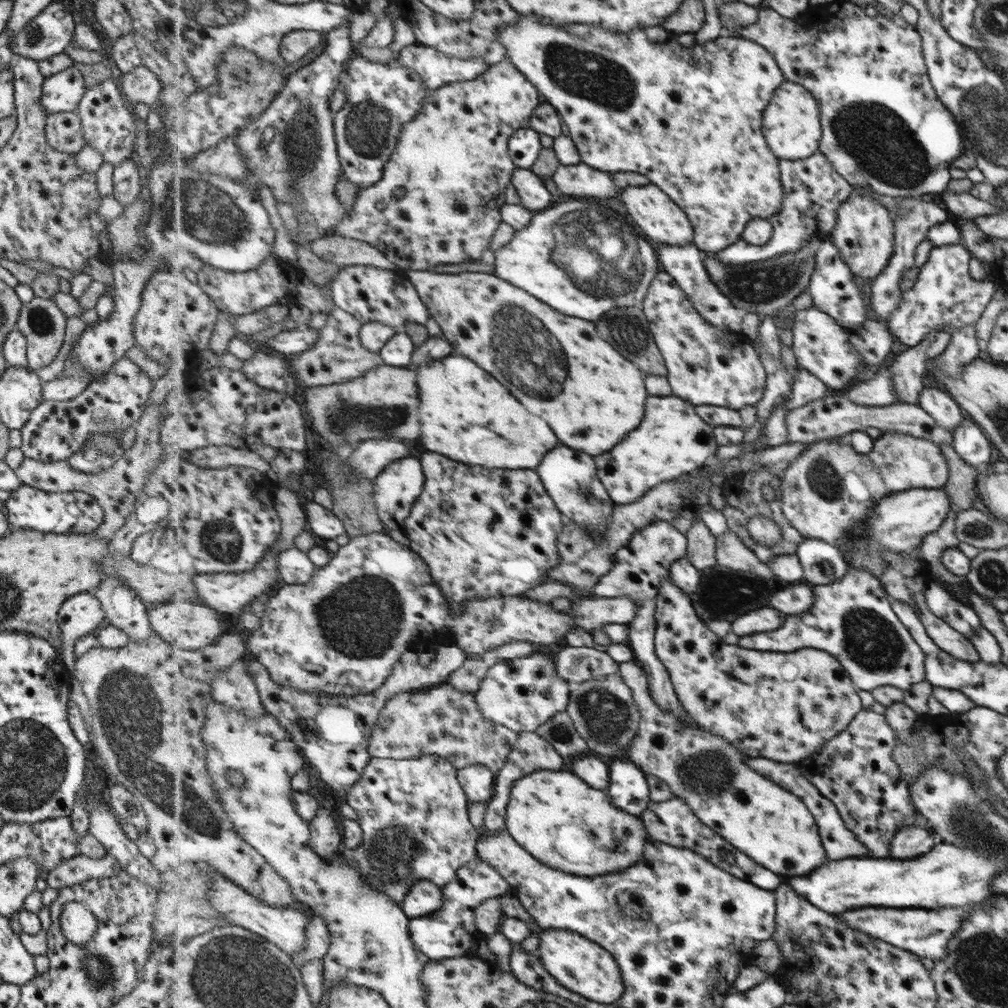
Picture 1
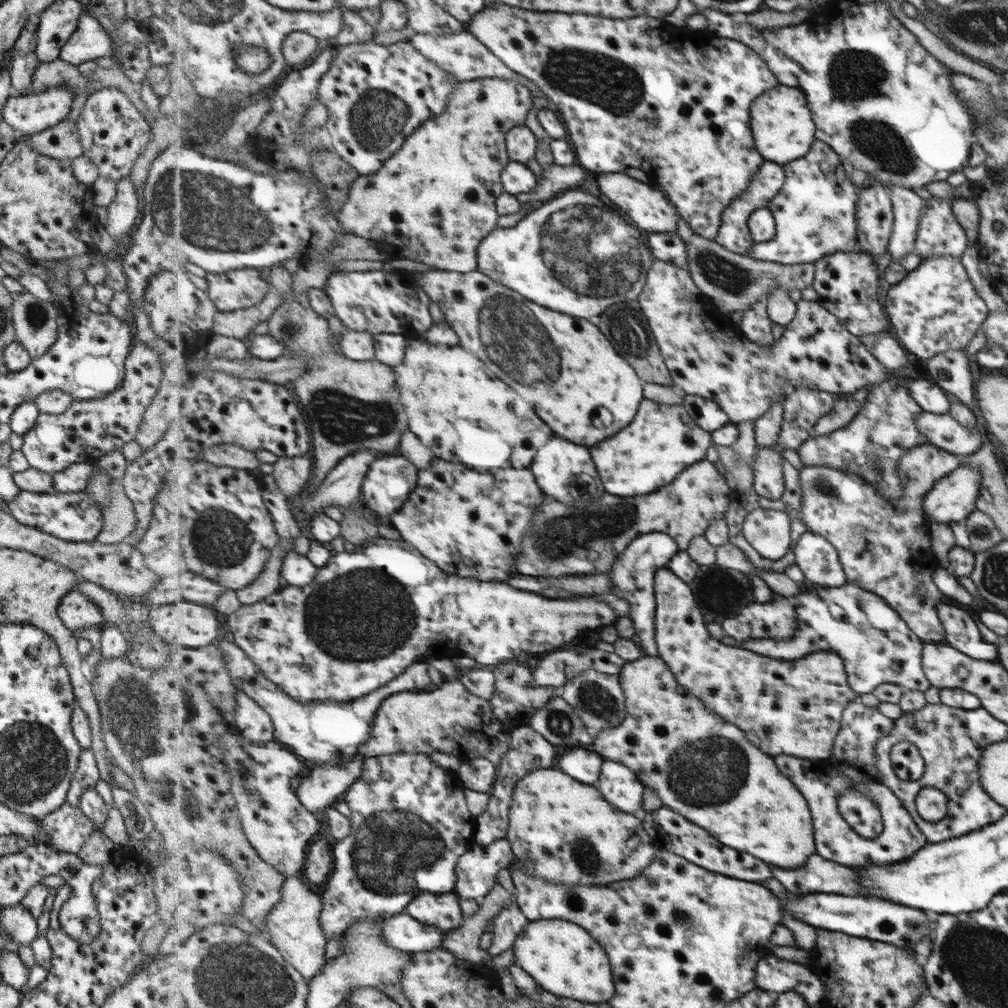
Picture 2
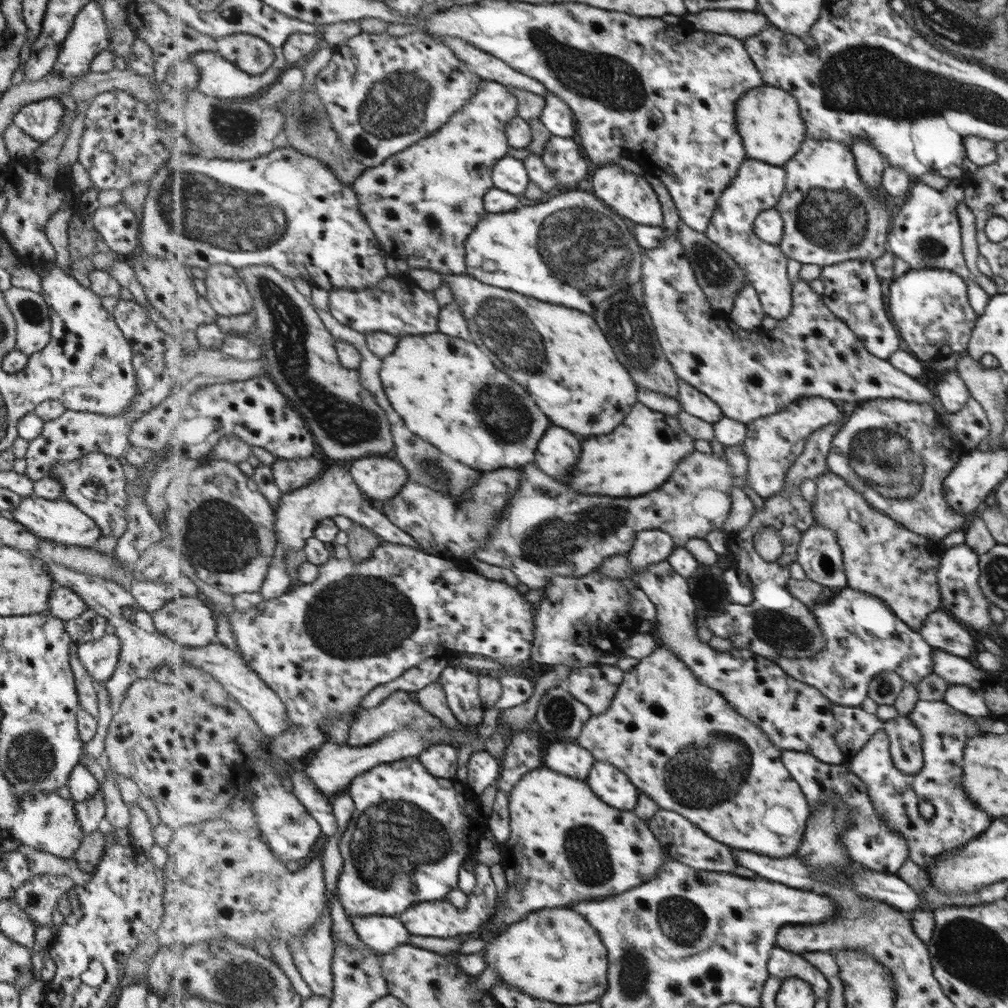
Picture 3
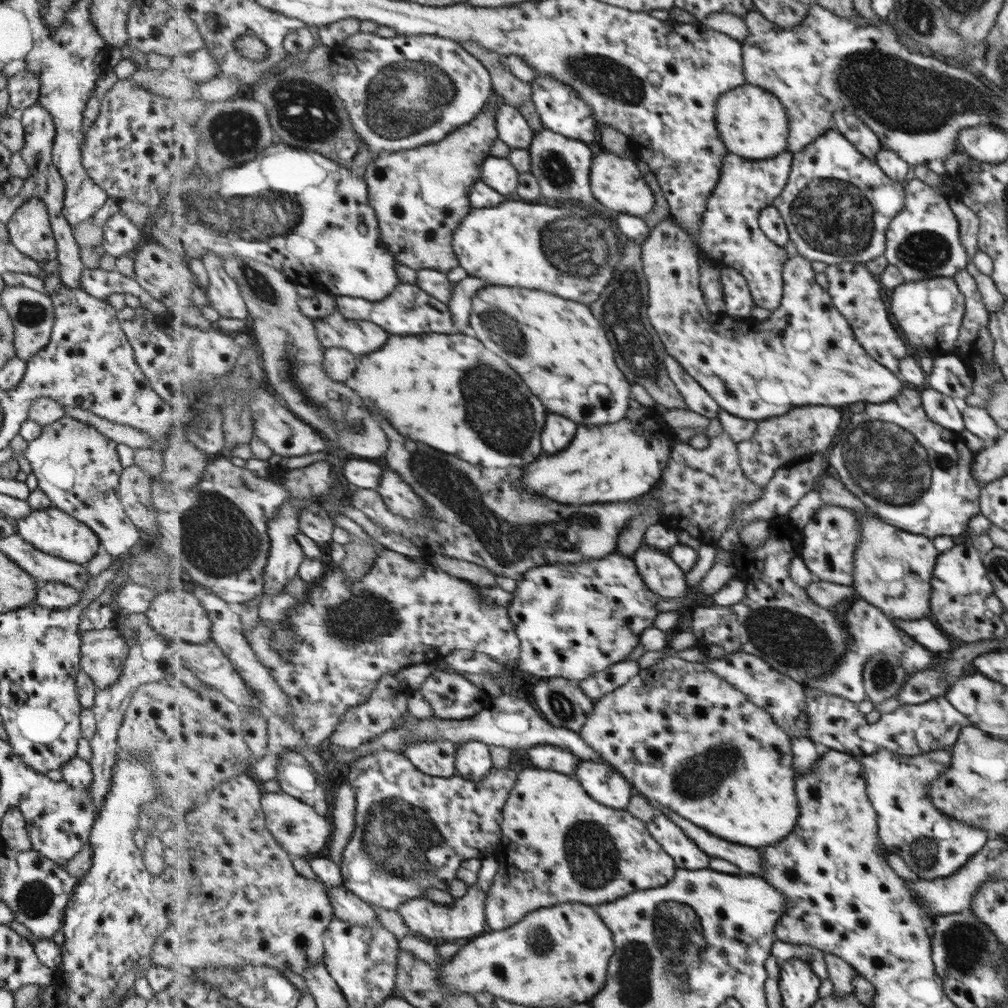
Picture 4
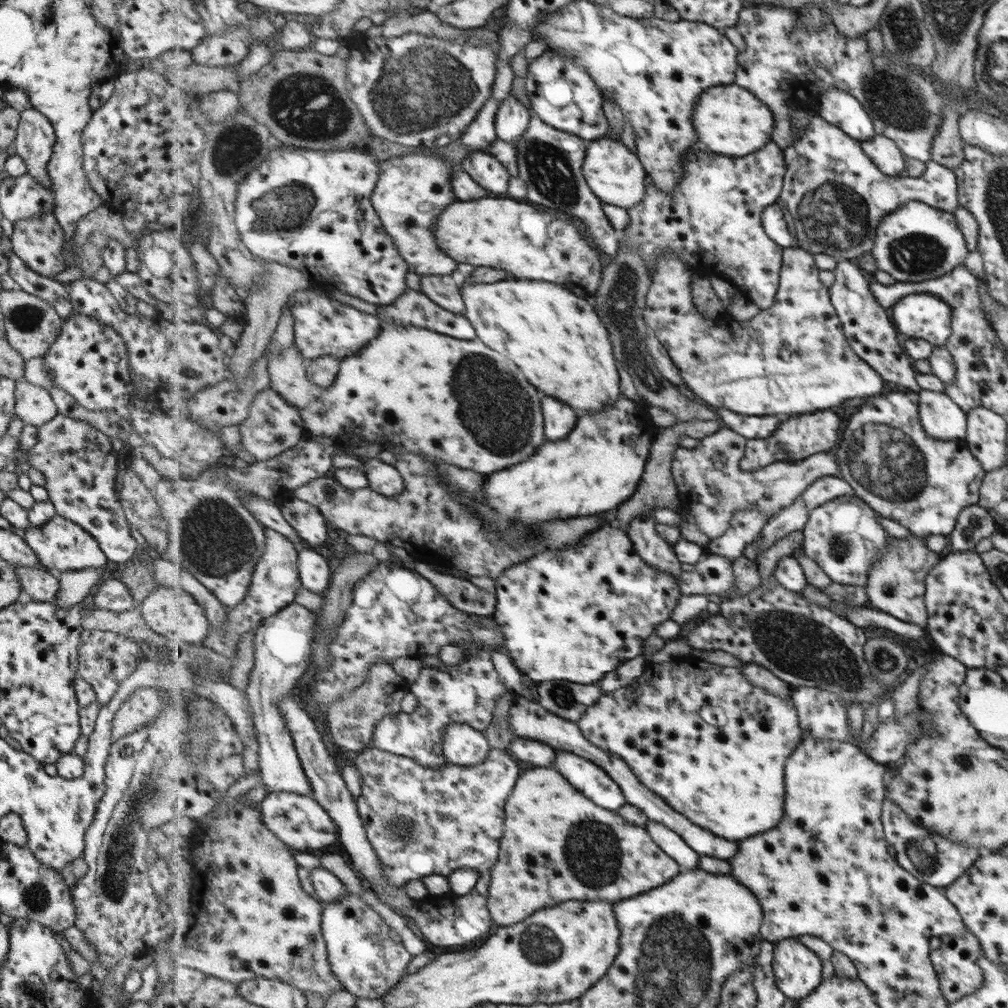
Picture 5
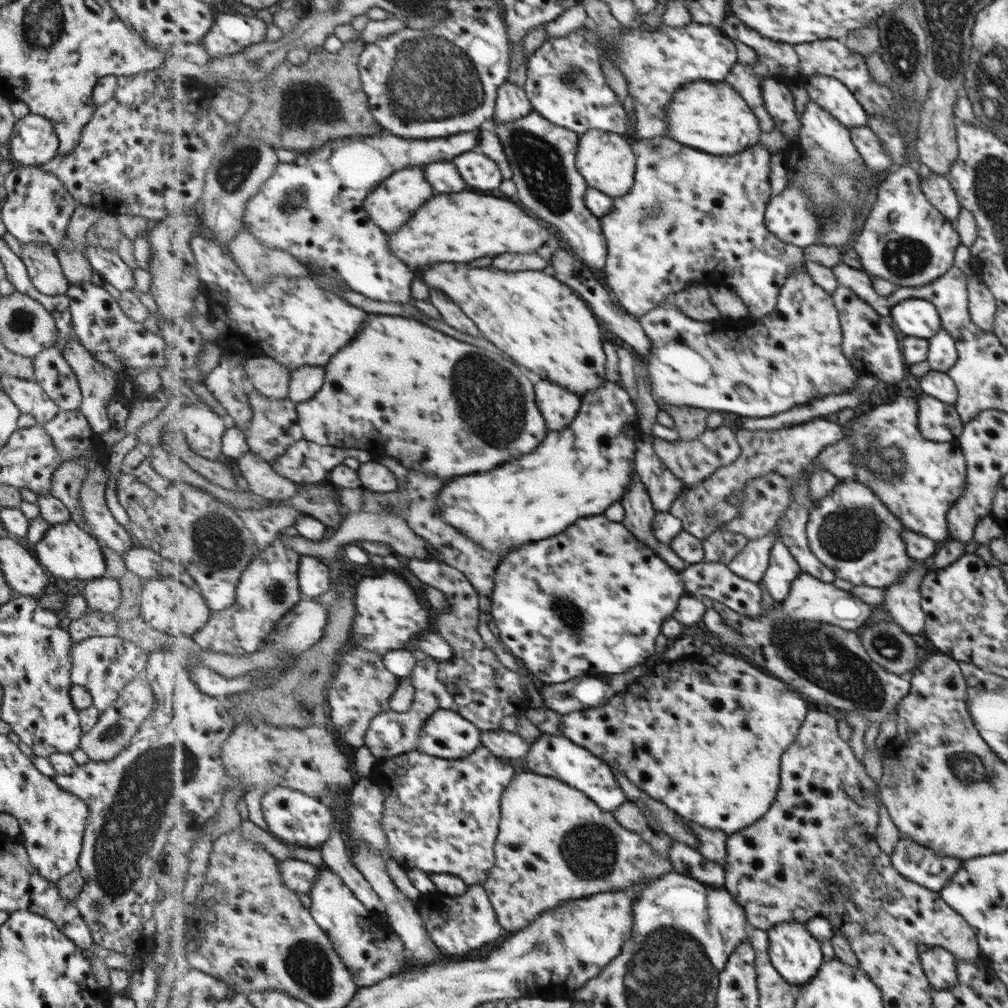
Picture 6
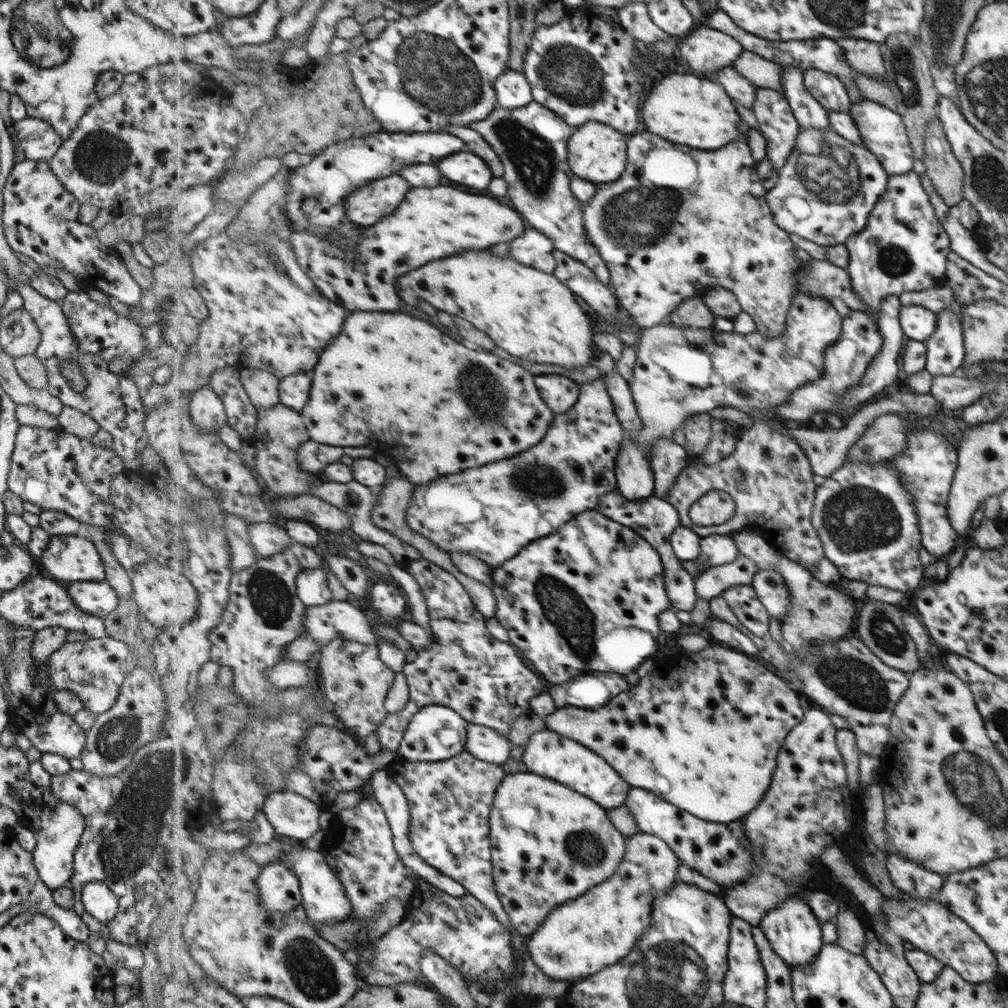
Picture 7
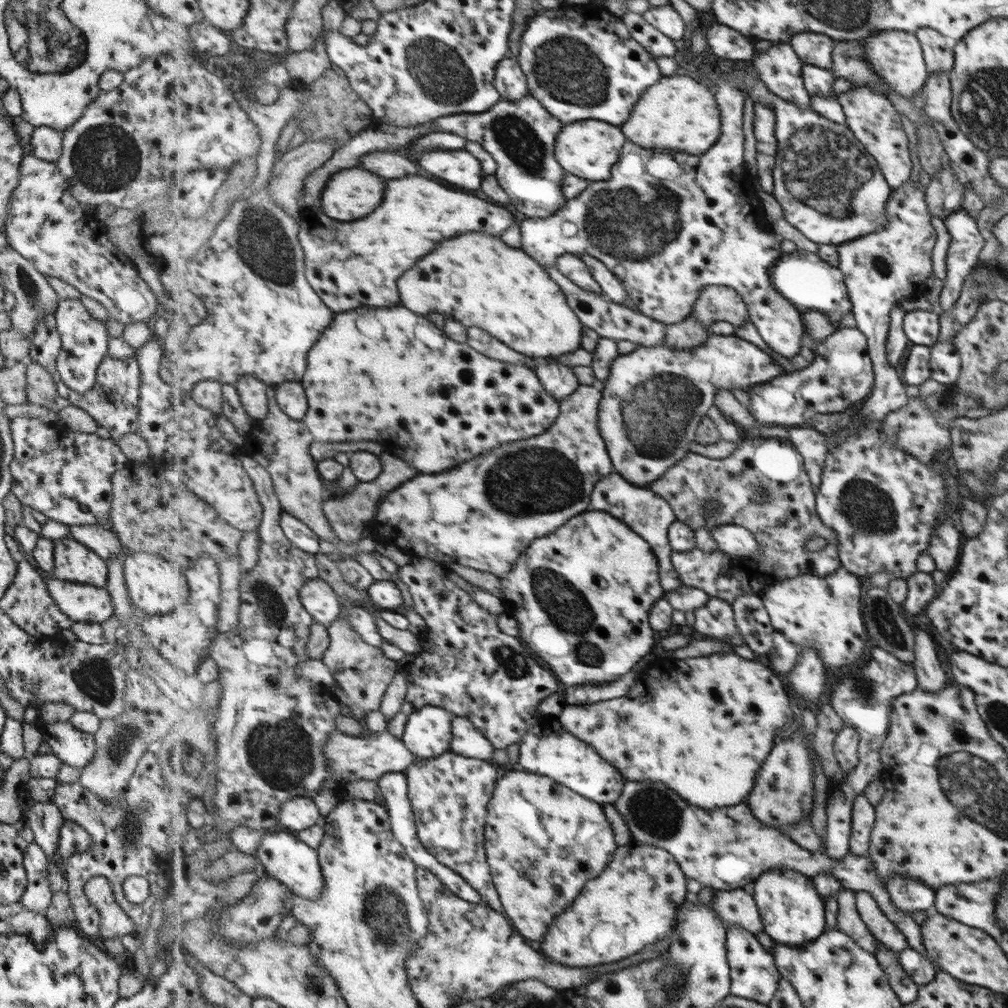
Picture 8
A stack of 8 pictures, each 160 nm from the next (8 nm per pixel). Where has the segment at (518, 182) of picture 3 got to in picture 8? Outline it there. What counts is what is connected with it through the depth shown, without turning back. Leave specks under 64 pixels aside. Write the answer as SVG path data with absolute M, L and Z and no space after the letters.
M433 150L423 154L421 166L439 176L441 180L447 180L449 184L455 184L459 188L467 190L479 190L483 182L483 170L481 162L467 150Z

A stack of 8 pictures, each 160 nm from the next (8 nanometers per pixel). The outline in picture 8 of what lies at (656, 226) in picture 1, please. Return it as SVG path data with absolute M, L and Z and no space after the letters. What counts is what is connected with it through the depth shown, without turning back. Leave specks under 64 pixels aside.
M581 120L565 124L556 142L557 160L568 173L586 178L590 181L606 181L611 178L611 170L615 162L619 161L621 152L627 142L622 128L602 120Z

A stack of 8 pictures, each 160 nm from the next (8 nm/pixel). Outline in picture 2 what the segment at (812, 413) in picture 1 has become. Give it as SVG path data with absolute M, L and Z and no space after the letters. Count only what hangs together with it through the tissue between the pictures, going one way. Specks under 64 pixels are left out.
M923 410L915 423L931 445L948 453L962 457L979 451L983 446L979 439L983 434L982 427L974 424L968 428L968 425L960 424L948 413L937 414Z

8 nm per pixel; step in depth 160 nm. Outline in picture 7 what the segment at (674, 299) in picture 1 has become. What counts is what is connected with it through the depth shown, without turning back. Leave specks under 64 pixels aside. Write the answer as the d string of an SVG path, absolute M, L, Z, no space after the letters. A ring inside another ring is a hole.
M795 294L791 311L788 312L788 328L784 335L768 337L758 330L742 335L729 331L722 332L715 327L678 327L667 316L658 325L643 328L643 336L638 344L637 359L633 367L633 379L629 382L644 428L636 434L626 434L616 471L618 490L629 501L643 501L654 495L656 490L656 473L652 461L648 459L652 444L657 439L673 439L675 430L683 429L684 422L693 415L712 413L716 408L732 406L749 413L759 408L773 416L776 408L792 400L792 394L812 380L819 380L825 374L825 361L828 348L832 347L840 336L841 320L833 304L825 298ZM735 382L742 382L749 389L747 395L739 395L733 390Z

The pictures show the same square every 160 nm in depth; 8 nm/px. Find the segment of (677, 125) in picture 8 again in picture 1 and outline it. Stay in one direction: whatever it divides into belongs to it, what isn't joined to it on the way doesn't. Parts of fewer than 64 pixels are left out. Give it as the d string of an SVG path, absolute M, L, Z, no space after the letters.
M785 81L765 109L764 135L769 148L781 160L807 159L819 153L822 139L819 101L803 85Z

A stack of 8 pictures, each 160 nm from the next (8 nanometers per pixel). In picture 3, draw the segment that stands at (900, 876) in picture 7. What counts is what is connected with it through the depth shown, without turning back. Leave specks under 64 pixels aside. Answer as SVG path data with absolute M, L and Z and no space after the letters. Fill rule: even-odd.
M918 700L906 717L912 725L921 733L920 745L922 748L922 767L915 774L901 774L892 765L890 752L888 750L888 736L883 730L877 730L864 746L856 752L851 759L847 759L847 768L865 784L871 804L876 813L886 820L886 823L897 830L908 842L908 859L913 861L920 868L933 867L941 855L947 855L949 851L960 850L981 834L991 824L990 816L986 815L968 796L964 793L963 786L963 756L964 747L969 739L984 730L978 729L979 717L970 717L962 712L951 708L946 702ZM919 802L929 802L933 805L934 815L931 820L925 820L918 813Z

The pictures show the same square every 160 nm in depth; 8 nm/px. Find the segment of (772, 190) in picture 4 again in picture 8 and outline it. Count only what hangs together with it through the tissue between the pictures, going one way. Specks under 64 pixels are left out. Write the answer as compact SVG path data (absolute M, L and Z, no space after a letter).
M718 78L715 81L715 86L712 90L716 94L716 100L720 104L722 110L722 135L721 138L712 146L708 152L701 156L691 156L691 154L679 154L679 156L673 156L669 152L655 152L655 150L649 150L649 148L641 148L633 142L625 144L623 154L621 154L621 160L617 161L617 168L613 168L613 176L606 181L592 181L592 183L579 195L577 198L569 199L567 204L553 216L547 216L545 218L525 218L523 216L523 222L520 223L521 234L521 246L525 252L529 253L535 260L539 261L541 266L556 266L560 256L565 253L571 253L580 255L583 253L590 254L595 258L604 262L616 275L620 281L624 284L624 287L628 289L629 293L629 305L633 308L637 308L643 314L665 322L665 324L680 323L682 320L688 318L693 314L696 301L699 299L702 291L705 287L711 284L719 286L729 286L738 290L743 296L745 303L748 305L749 314L752 318L752 324L757 328L758 334L763 338L764 342L775 352L793 358L800 353L802 349L802 341L804 338L805 324L800 310L795 307L789 300L785 300L785 296L781 296L780 292L773 286L772 283L772 268L776 262L784 255L781 250L781 240L777 238L778 234L769 232L769 228L765 230L765 215L763 212L763 206L759 202L759 210L751 204L749 200L749 192L745 188L745 182L747 182L747 170L745 168L745 141L746 136L743 132L743 108L745 108L745 100L748 96L743 92L735 89L733 85L727 83L725 79Z

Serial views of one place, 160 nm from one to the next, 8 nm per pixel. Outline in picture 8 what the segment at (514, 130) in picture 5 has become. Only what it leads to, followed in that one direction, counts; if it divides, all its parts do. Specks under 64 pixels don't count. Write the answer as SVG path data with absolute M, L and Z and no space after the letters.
M507 56L496 68L496 88L502 99L519 101L528 95L528 76L521 67L520 58Z

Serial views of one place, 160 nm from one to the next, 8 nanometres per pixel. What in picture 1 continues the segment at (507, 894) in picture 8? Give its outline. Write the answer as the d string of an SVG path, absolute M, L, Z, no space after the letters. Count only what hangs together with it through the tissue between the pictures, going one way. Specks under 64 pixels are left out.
M533 772L515 782L506 812L506 829L543 864L579 876L603 876L639 863L651 837L641 817L619 808L605 790L591 788L573 772Z

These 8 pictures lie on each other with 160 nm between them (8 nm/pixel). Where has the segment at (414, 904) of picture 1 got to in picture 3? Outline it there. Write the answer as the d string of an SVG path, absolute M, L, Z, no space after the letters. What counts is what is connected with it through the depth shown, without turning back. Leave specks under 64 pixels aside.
M478 863L471 869L477 880L475 890L469 894L468 907L460 910L453 905L447 898L443 900L425 901L424 903L414 904L407 911L402 912L399 918L405 926L417 936L430 936L447 939L457 935L466 935L479 930L483 922L489 923L492 916L496 913L498 904L498 888L496 880L492 877L492 867L487 864Z

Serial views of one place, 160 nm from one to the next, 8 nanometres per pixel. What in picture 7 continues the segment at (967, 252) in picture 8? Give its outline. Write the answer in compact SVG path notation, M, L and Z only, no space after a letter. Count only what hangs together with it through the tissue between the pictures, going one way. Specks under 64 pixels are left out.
M948 308L939 312L936 319L936 330L929 339L922 340L925 345L924 369L932 376L957 375L964 360L964 346L962 343L962 328L960 327L959 316Z

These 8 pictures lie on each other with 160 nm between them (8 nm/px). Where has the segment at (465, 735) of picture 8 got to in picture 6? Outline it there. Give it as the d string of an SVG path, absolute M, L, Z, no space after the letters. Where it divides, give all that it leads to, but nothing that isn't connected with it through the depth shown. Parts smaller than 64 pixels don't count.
M501 729L483 730L482 746L489 748L496 757L515 762L524 762L532 749L532 744L519 734Z

